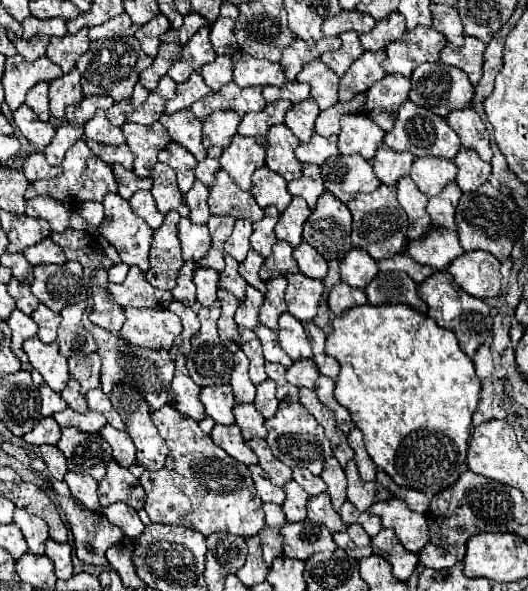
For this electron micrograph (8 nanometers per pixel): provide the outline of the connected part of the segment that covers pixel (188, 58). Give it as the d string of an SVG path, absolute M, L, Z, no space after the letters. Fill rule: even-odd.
M202 27L192 39L190 43L184 45L180 59L172 65L172 69L168 71L168 75L176 81L176 83L184 83L190 79L192 73L200 71L206 63L212 63L216 59L216 51L210 43L208 37L210 27Z

